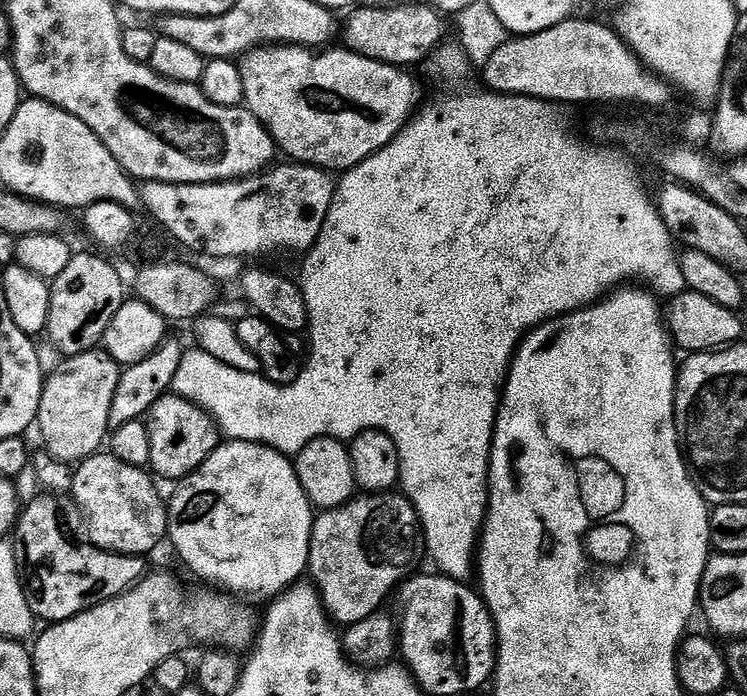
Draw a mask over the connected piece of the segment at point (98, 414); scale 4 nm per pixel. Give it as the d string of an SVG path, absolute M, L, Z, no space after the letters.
M103 350L83 352L61 361L45 379L38 429L44 439L43 447L49 455L75 466L97 455L109 439L110 406L114 402L114 390L118 390L122 368L114 357Z

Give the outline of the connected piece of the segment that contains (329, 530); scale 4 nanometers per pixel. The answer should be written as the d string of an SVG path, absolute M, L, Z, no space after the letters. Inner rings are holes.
M396 490L357 494L337 508L321 511L313 519L308 572L324 601L324 611L335 623L337 620L340 626L347 626L362 622L362 618L381 611L383 604L380 603L391 594L392 588L400 583L401 587L413 575L412 567L420 552L422 556L420 515L407 496Z

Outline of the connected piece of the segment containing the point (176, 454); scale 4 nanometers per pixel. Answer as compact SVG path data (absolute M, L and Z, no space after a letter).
M175 394L163 396L158 398L158 402L154 402L147 414L146 425L149 438L148 464L151 471L157 477L165 476L173 482L183 480L195 468L202 466L208 455L222 443L222 433L210 413Z

